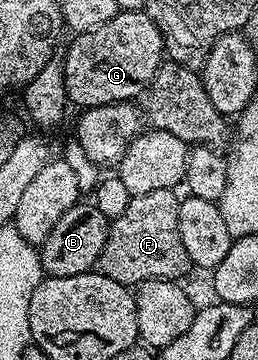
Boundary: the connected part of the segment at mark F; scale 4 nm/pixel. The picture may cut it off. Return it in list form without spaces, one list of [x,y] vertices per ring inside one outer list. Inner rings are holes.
[[[171,189],[147,191],[130,196],[125,209],[109,223],[109,234],[101,252],[99,271],[115,283],[136,287],[142,281],[160,279],[177,281],[181,279],[191,262],[183,239],[179,239],[178,194]]]

